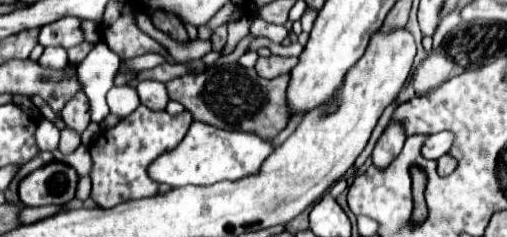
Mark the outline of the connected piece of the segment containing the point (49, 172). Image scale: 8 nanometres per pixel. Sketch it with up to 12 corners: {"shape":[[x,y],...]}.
{"shape":[[52,161],[20,179],[26,207],[66,205],[78,173]]}

